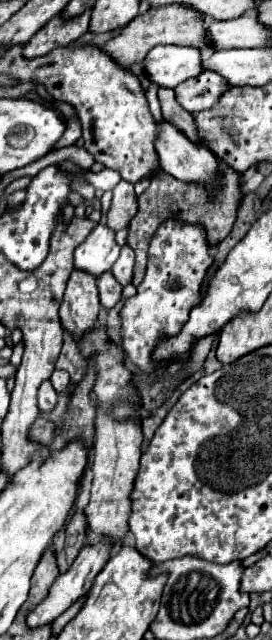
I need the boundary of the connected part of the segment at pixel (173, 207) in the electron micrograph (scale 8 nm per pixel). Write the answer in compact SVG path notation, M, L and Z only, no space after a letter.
M220 161L222 177L224 177L224 187L218 191L218 195L212 199L200 185L186 185L182 181L174 181L168 173L158 173L152 181L150 187L138 197L138 213L128 225L128 239L126 243L134 249L136 253L136 265L134 265L134 279L132 285L138 287L140 281L144 279L146 273L146 257L148 257L148 245L150 239L154 237L156 229L162 225L162 221L178 215L180 221L188 225L202 225L206 231L206 241L208 245L218 245L224 237L228 237L234 221L236 221L236 211L240 205L240 175L232 173L232 169Z

